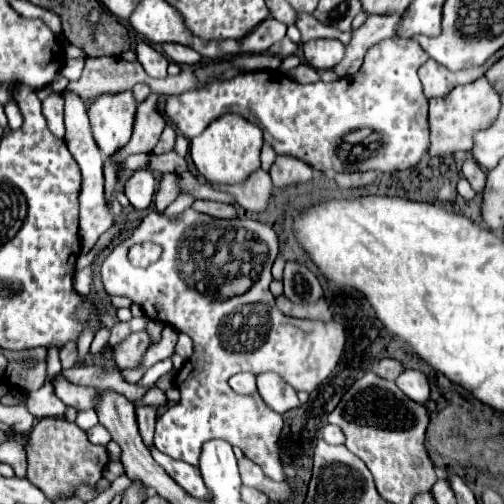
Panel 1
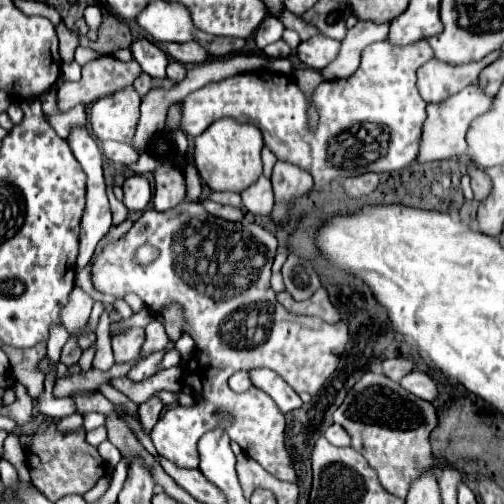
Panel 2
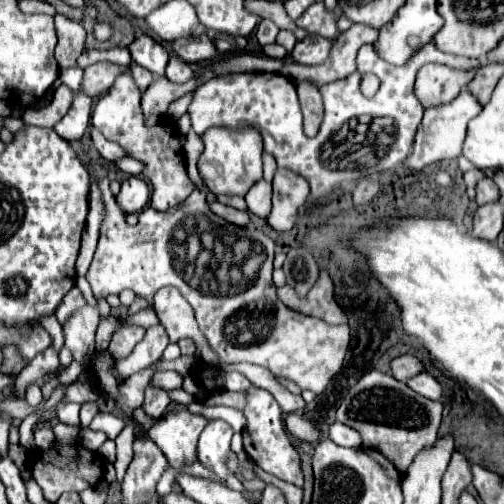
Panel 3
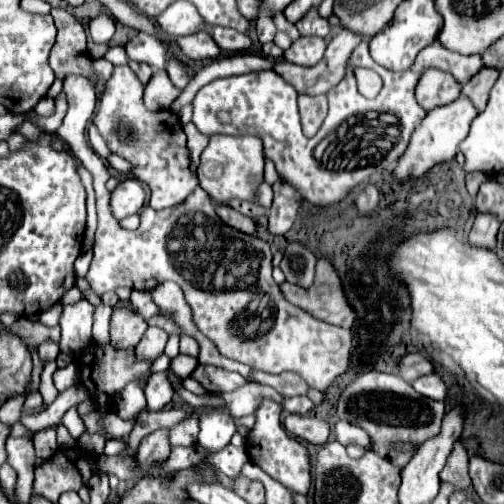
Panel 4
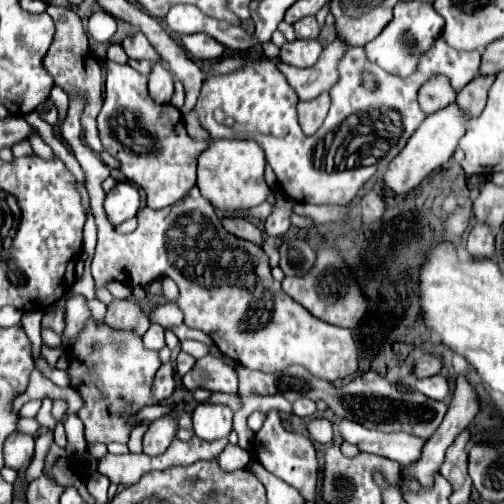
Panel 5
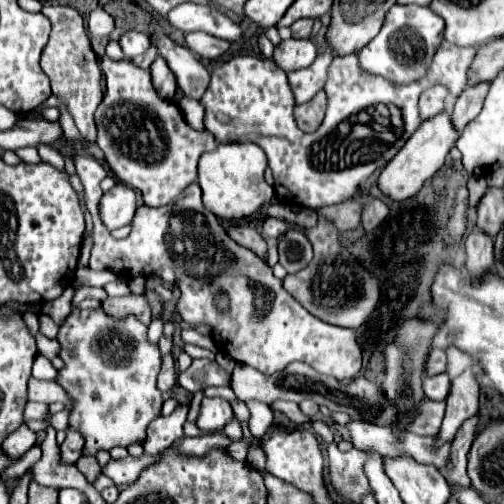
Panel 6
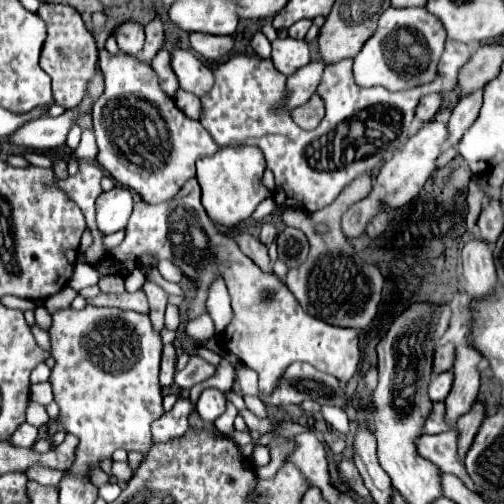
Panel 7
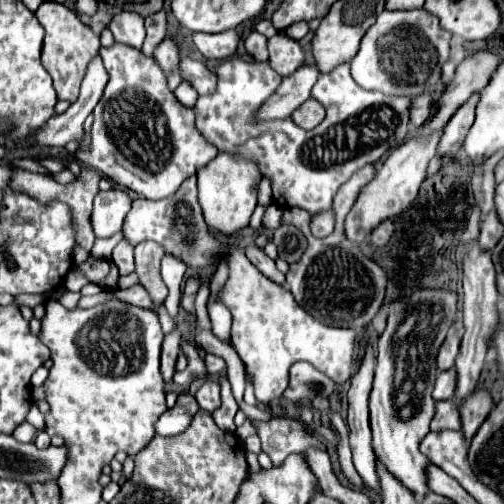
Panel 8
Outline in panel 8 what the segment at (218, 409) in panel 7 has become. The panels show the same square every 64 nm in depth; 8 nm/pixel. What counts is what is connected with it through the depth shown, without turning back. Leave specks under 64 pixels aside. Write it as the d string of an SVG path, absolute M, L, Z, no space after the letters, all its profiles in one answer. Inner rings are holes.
M204 382L198 390L196 390L196 400L200 404L200 408L212 412L220 406L220 386L216 382Z

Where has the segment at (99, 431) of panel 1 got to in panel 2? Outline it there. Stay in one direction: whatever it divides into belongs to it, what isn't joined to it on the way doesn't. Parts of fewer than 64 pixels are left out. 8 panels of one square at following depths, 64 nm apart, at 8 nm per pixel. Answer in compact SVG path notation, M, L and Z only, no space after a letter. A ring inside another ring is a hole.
M96 428L96 430L90 430L90 432L86 432L86 442L90 444L90 446L98 446L98 444L102 444L104 440L106 440L108 436L106 436L106 428Z

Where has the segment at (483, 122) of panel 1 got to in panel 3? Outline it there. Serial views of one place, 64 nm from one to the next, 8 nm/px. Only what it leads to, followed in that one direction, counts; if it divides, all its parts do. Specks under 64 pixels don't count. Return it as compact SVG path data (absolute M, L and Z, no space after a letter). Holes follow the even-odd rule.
M464 90L460 92L460 96L456 96L456 100L444 104L444 106L434 106L428 108L424 112L424 118L416 130L416 140L412 144L412 156L408 156L408 160L404 160L406 168L412 170L422 170L428 164L440 162L440 160L454 160L462 154L462 142L466 136L466 128L468 122L482 110L480 104L476 104L476 98Z

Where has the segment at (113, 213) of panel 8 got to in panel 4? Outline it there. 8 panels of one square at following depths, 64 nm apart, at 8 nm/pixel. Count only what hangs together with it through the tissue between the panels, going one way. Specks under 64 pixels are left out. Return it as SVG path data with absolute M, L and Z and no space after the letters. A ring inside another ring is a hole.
M136 178L120 182L110 194L110 210L116 216L116 220L138 214L142 206L144 206L144 190Z

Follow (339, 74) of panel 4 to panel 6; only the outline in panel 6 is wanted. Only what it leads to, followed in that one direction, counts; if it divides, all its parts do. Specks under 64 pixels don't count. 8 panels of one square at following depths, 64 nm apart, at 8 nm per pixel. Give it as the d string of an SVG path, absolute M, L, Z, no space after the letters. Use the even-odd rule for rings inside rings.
M326 50L320 56L316 56L316 60L308 68L288 72L288 84L292 88L296 104L312 100L312 96L322 90L326 82L326 68L330 62L332 62L332 52Z

